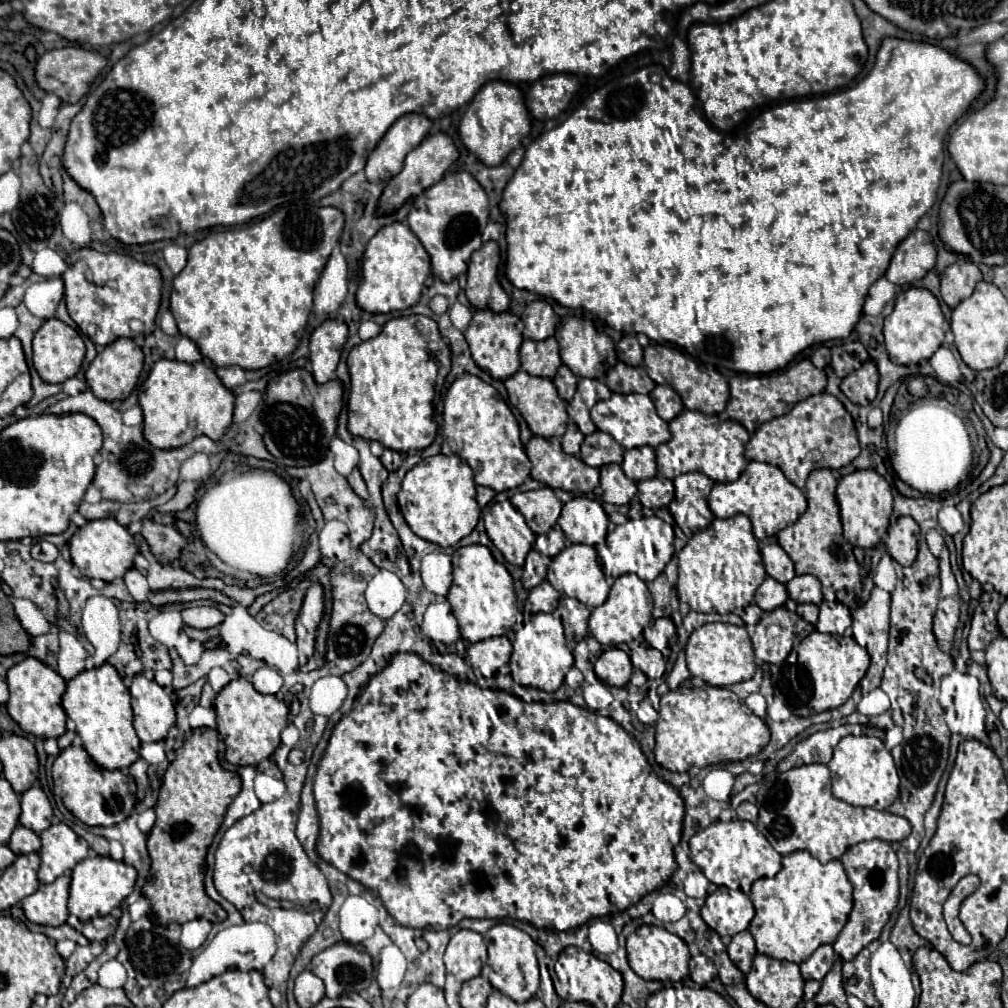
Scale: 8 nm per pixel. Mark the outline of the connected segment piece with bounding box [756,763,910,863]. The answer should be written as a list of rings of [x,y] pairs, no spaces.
[[[820,763],[766,775],[756,795],[756,807],[760,809],[756,827],[780,855],[804,849],[820,863],[840,859],[848,847],[860,841],[902,841],[910,833],[910,823],[900,815],[876,811],[872,807],[854,807],[836,799],[830,789],[830,771]]]

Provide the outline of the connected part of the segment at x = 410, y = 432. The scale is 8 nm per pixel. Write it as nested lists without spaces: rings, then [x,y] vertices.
[[[408,315],[390,319],[378,337],[362,341],[348,355],[350,371],[350,395],[348,395],[348,431],[352,435],[364,437],[366,441],[380,441],[384,447],[408,453],[426,449],[438,431],[436,423],[436,403],[444,387],[444,379],[450,373],[452,353],[448,343],[436,329],[436,321],[426,315]]]

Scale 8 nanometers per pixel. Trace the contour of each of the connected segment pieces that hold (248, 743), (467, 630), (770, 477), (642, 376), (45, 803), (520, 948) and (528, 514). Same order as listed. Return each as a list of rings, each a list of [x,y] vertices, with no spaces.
[[[244,677],[230,681],[216,697],[218,731],[226,743],[226,761],[232,765],[258,765],[280,745],[280,733],[288,725],[288,707],[276,695],[258,693]]]
[[[468,545],[454,551],[452,567],[454,583],[450,587],[448,601],[452,605],[454,617],[458,619],[462,639],[476,643],[488,637],[506,635],[516,621],[516,611],[518,613],[514,581],[508,569],[500,561],[496,561],[490,549],[484,545]]]
[[[750,461],[746,471],[732,483],[714,483],[710,497],[708,497],[708,507],[718,519],[728,519],[738,513],[746,515],[752,521],[752,529],[756,539],[766,539],[776,535],[778,531],[790,527],[796,523],[796,519],[806,511],[806,497],[804,493],[792,485],[784,473],[768,463],[756,463]]]
[[[616,363],[606,377],[606,385],[614,393],[650,393],[656,383],[648,377],[646,369],[640,367],[630,367],[624,363]]]
[[[34,785],[28,791],[24,791],[20,795],[22,801],[22,813],[20,813],[20,823],[28,829],[32,829],[34,833],[42,833],[44,829],[50,827],[50,819],[52,819],[52,805],[46,797],[46,793]]]
[[[498,923],[490,931],[484,933],[484,941],[488,945],[488,961],[482,967],[482,975],[504,995],[512,997],[518,1003],[532,999],[540,987],[540,973],[536,961],[536,943],[532,937],[518,927]]]
[[[542,487],[536,491],[524,491],[510,497],[512,505],[524,513],[524,519],[528,521],[528,527],[540,535],[546,533],[552,525],[555,525],[562,511],[562,501],[554,495],[550,487]]]

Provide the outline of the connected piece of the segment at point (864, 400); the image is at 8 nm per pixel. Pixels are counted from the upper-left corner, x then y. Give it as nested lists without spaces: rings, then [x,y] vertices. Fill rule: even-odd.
[[[866,361],[858,371],[844,377],[840,389],[856,405],[870,405],[878,393],[878,369],[872,361]]]

